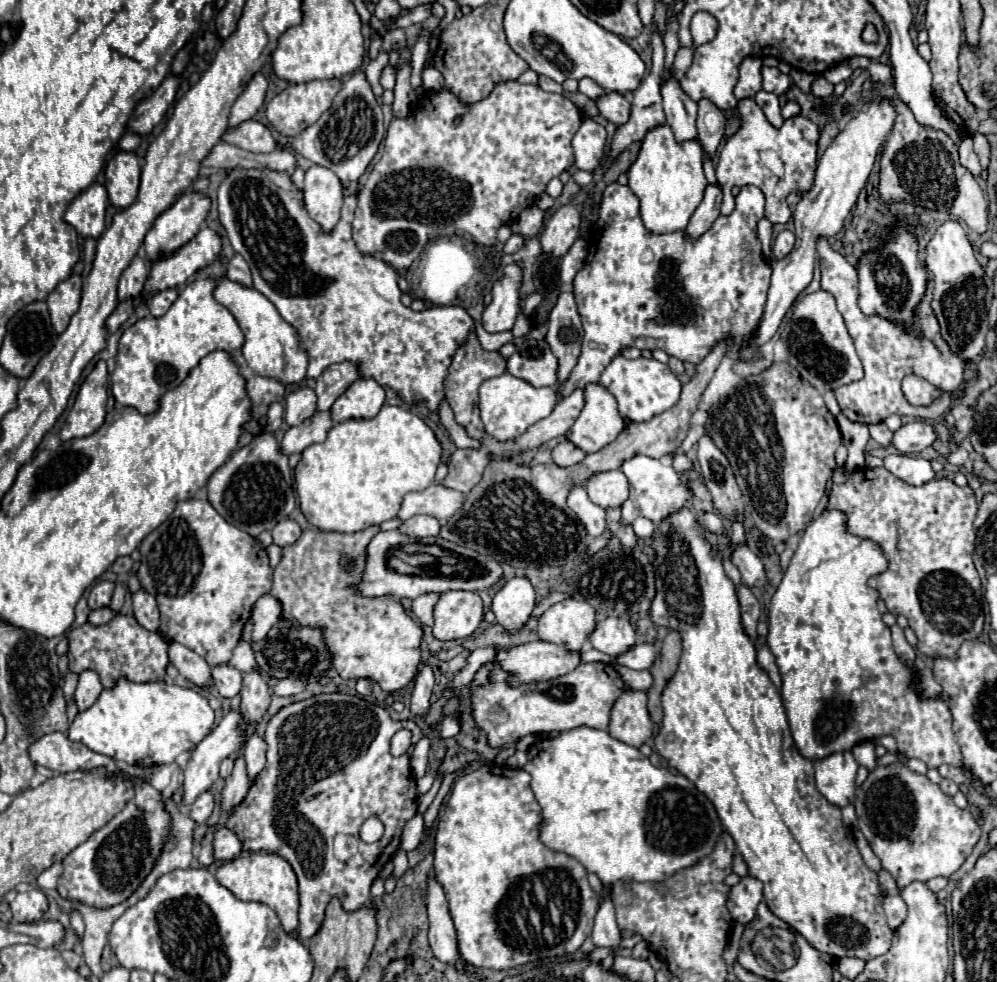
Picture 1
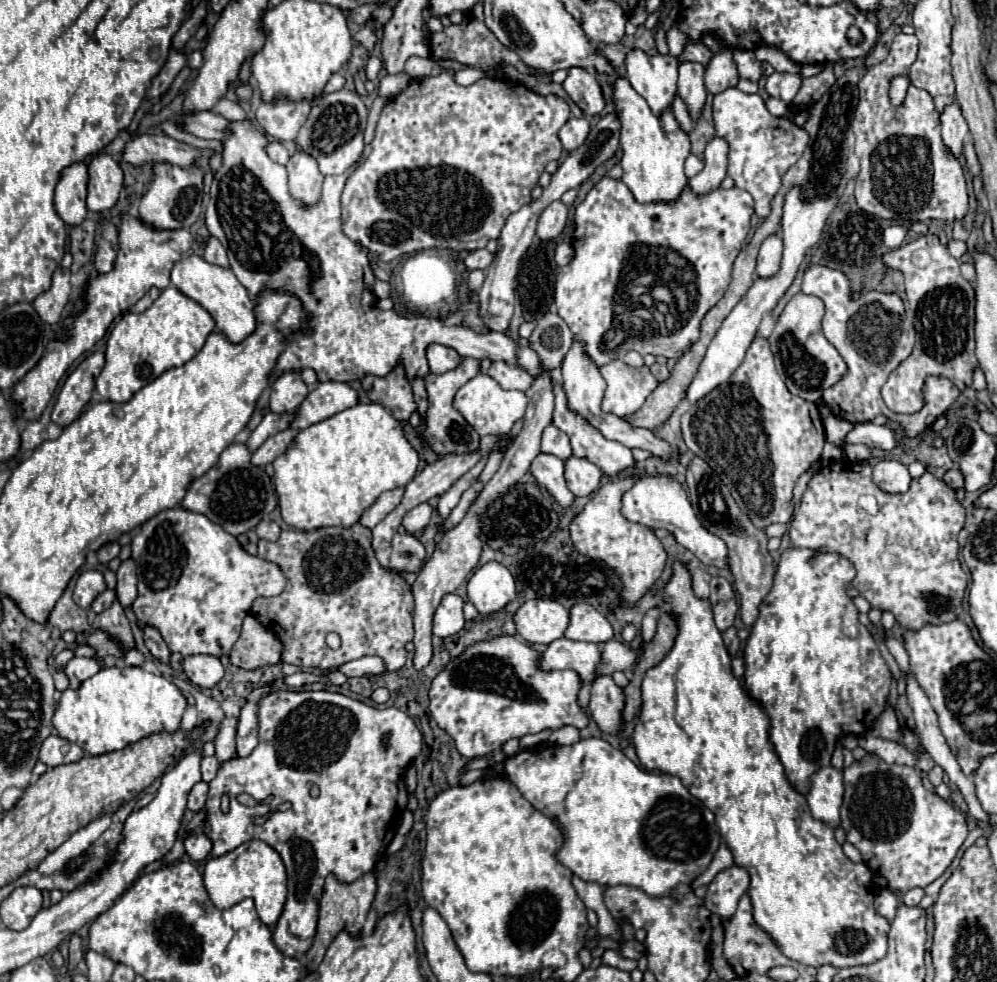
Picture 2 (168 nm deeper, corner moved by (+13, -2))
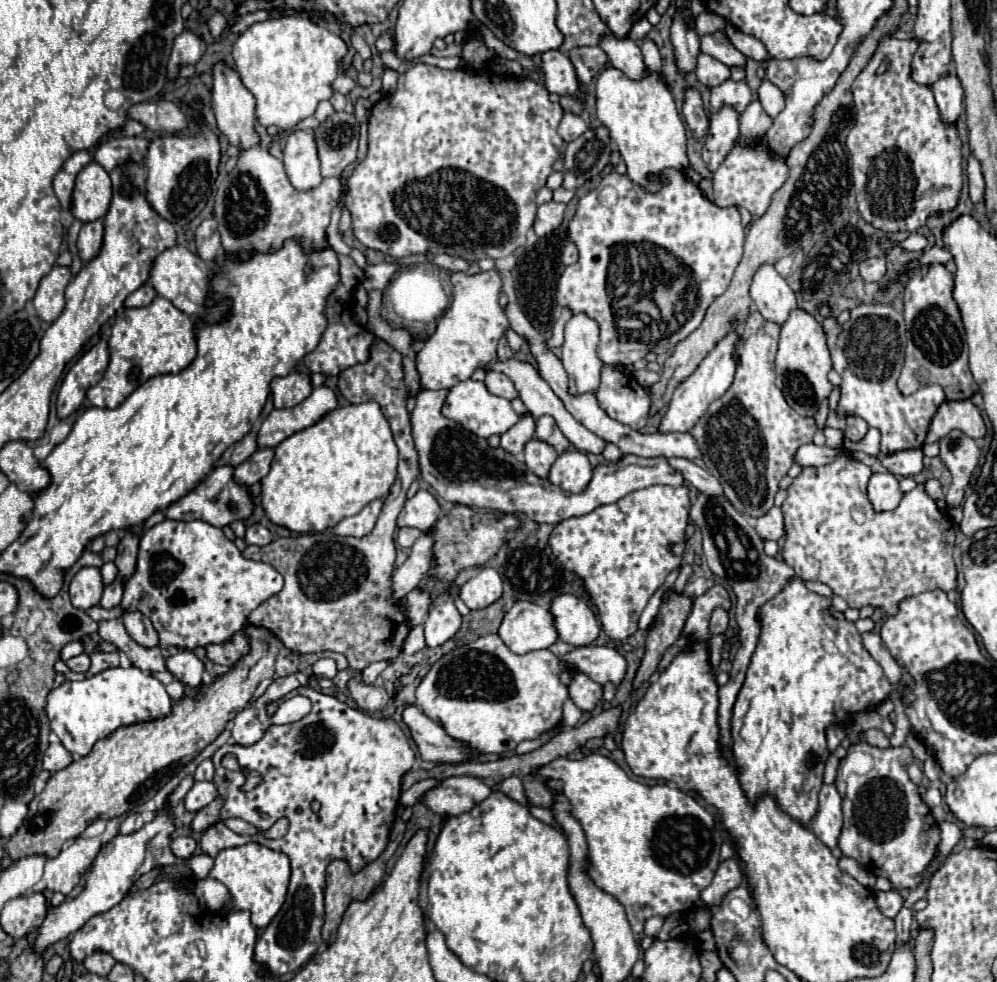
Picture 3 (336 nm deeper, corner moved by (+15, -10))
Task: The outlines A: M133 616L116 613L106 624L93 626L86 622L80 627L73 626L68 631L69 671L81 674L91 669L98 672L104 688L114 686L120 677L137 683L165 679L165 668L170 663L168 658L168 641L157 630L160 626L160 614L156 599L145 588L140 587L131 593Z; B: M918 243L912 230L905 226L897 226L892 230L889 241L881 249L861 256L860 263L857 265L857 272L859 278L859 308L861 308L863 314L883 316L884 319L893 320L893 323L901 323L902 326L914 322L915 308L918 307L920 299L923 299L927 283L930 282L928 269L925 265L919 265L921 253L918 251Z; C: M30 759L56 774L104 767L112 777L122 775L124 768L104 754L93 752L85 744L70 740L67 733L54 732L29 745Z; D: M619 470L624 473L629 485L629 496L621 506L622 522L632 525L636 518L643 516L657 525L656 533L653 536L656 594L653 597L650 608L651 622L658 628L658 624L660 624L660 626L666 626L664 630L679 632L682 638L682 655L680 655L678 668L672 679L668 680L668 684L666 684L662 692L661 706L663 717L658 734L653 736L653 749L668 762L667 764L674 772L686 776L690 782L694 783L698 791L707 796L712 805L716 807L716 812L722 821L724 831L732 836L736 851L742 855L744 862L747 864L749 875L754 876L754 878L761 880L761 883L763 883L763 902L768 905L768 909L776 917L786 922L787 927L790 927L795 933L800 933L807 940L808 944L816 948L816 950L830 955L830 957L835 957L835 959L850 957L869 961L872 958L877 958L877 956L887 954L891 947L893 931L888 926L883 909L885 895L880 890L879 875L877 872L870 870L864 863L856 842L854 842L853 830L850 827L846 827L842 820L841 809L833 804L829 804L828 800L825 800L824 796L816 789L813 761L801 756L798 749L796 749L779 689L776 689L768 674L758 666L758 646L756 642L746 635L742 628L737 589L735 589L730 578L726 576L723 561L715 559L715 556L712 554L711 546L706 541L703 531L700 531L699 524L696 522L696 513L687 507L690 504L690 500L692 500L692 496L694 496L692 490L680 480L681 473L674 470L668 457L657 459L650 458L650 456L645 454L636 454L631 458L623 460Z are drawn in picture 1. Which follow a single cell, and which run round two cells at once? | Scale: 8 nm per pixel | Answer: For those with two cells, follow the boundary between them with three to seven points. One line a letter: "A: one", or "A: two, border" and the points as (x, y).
A: two, border (134, 615), (135, 619), (149, 631), (156, 631)
B: one
C: one
D: two, border (686, 507), (679, 509), (656, 524)

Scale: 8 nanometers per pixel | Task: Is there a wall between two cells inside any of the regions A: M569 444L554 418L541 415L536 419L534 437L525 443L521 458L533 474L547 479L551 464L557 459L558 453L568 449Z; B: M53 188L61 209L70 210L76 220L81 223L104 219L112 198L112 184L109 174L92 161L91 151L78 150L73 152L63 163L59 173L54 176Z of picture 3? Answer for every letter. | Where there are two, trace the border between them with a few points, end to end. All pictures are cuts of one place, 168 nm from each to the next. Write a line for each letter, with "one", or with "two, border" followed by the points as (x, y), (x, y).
A: two, border (534, 437), (536, 436), (547, 441), (558, 452)
B: two, border (92, 161), (74, 179), (72, 192), (69, 195), (70, 209)

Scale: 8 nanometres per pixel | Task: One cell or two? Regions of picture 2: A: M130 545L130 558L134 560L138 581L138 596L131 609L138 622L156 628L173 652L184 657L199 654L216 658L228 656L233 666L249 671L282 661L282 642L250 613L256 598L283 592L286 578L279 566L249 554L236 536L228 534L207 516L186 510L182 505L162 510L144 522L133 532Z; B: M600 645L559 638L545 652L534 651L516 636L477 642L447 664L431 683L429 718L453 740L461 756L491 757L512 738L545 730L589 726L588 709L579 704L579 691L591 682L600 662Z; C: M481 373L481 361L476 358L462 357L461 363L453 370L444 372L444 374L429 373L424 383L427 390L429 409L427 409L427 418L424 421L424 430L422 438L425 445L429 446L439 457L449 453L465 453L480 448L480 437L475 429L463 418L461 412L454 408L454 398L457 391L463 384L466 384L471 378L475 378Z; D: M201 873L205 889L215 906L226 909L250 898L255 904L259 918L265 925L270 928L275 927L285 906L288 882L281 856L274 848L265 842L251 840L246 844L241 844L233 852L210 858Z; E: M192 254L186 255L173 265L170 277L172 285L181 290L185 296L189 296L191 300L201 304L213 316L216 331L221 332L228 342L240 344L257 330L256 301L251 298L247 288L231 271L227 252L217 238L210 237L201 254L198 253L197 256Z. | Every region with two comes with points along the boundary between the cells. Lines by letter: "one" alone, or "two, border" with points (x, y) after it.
A: two, border (250, 613), (242, 620), (238, 637), (232, 645), (228, 657)
B: two, border (540, 653), (536, 660), (538, 668), (544, 672), (570, 668), (578, 674), (584, 683)
C: one
D: one
E: two, border (201, 254), (206, 261), (212, 264), (229, 267)

